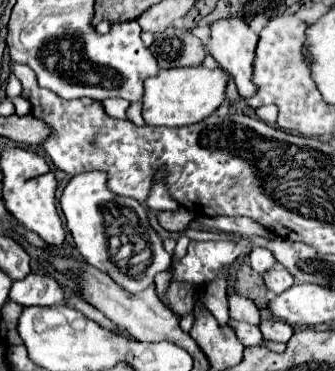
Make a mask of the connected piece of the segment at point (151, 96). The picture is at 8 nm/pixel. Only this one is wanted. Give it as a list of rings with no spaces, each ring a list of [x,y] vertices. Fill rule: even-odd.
[[[205,66],[195,68],[171,68],[159,70],[157,76],[143,82],[141,114],[147,126],[189,126],[205,120],[213,114],[225,98],[227,74],[223,70],[209,70]]]

